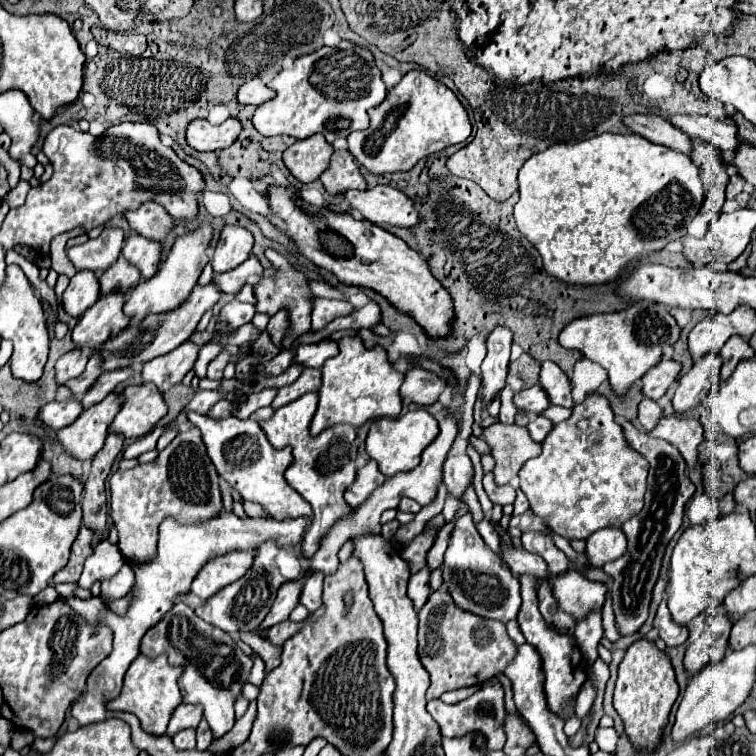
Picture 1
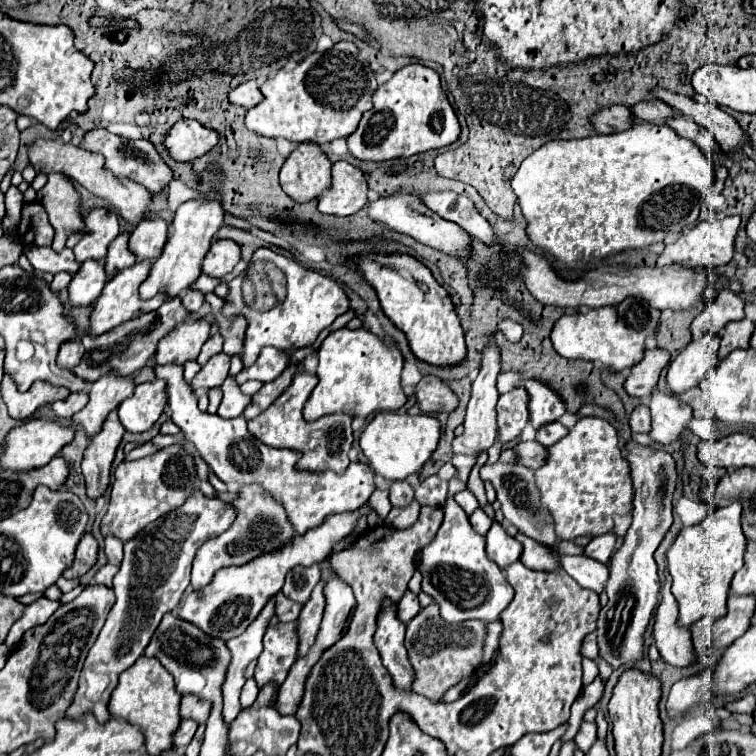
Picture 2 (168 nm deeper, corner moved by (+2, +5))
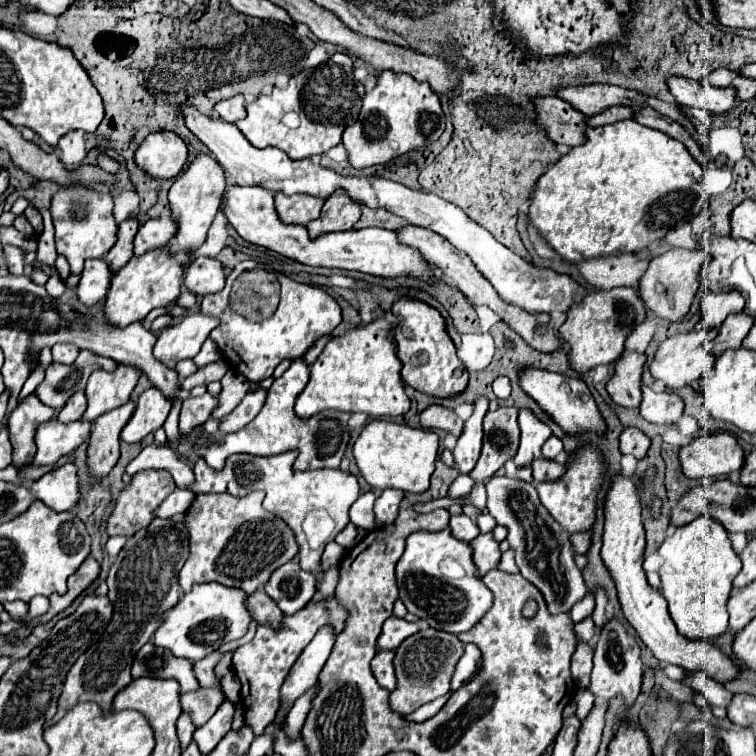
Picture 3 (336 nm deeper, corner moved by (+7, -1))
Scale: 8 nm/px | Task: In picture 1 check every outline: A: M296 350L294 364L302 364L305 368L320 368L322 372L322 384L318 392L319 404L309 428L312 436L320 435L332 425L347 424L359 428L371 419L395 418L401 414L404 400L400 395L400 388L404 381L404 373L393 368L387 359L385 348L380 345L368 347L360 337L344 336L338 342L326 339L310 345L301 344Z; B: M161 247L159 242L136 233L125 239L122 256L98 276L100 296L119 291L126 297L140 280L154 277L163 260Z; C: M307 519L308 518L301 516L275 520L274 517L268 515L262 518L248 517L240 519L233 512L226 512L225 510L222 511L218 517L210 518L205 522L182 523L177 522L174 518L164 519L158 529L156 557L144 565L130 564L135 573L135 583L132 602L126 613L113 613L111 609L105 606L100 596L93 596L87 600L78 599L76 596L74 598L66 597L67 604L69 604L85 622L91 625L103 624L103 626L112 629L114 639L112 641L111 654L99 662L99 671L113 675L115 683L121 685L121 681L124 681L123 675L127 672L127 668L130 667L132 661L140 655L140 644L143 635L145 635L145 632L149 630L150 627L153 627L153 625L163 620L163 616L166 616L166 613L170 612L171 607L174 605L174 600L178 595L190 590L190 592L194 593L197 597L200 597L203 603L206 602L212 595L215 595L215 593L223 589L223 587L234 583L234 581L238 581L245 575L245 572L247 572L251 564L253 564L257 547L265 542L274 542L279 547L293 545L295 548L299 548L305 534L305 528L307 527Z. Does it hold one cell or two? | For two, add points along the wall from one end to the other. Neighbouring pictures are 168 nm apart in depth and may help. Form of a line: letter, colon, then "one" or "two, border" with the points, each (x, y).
A: two, border (338, 342), (338, 352), (331, 356), (321, 368)
B: two, border (121, 256), (137, 269), (142, 279)
C: two, border (255, 550), (232, 550), (207, 560), (193, 577), (190, 589)

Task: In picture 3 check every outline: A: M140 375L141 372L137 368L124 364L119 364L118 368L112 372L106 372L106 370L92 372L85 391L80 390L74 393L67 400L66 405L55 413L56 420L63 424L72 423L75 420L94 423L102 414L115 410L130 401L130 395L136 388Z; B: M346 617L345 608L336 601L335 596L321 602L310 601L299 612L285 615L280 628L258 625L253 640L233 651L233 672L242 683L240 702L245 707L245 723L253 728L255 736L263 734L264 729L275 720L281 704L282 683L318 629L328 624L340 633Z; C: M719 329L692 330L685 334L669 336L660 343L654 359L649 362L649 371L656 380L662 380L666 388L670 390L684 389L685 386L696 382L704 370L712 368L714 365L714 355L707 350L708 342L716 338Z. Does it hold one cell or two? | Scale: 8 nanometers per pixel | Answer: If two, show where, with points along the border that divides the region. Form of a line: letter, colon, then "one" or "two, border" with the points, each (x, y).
A: two, border (85, 391), (86, 408), (81, 415), (81, 419)
B: one
C: one

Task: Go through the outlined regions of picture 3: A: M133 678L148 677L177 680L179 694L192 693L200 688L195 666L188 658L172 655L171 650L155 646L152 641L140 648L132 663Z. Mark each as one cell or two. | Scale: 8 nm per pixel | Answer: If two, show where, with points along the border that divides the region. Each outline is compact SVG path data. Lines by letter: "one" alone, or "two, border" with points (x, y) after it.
A: one

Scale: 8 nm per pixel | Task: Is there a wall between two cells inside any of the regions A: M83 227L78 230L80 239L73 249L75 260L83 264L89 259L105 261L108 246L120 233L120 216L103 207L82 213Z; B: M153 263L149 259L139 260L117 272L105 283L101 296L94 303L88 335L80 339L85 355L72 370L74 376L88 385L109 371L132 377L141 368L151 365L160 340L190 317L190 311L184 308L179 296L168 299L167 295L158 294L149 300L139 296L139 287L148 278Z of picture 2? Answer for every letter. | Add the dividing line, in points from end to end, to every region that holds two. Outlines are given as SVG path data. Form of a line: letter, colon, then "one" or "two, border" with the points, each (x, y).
A: one
B: two, border (167, 299), (155, 309), (128, 319), (108, 331), (98, 335), (88, 335)

